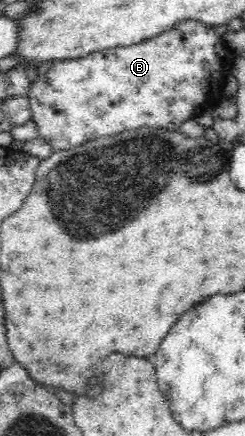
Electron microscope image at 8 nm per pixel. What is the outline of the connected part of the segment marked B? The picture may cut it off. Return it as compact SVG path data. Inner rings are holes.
M183 20L179 25L164 31L161 35L140 41L130 46L119 46L110 50L94 51L91 55L77 59L53 60L50 68L45 74L38 76L32 83L28 98L31 103L32 121L37 125L39 136L51 145L53 151L69 150L92 141L96 138L111 137L120 135L125 131L137 130L140 127L163 127L169 131L181 132L181 126L185 121L194 119L197 108L215 108L222 98L225 77L225 44L221 36L217 35L214 26L208 26L197 20Z

